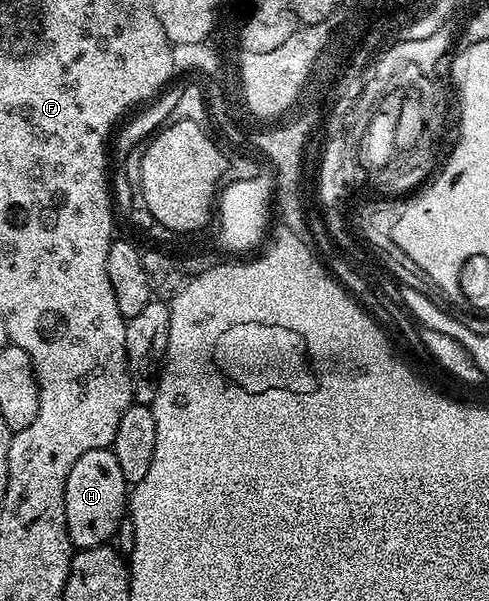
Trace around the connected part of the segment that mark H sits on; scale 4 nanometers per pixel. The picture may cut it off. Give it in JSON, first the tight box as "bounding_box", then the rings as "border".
{"bounding_box":[65,448,127,550],"border":[[[112,448],[96,449],[87,451],[87,455],[79,455],[65,484],[65,518],[69,541],[74,550],[112,542],[117,536],[119,523],[126,515],[127,482],[123,479],[123,470]]]}

